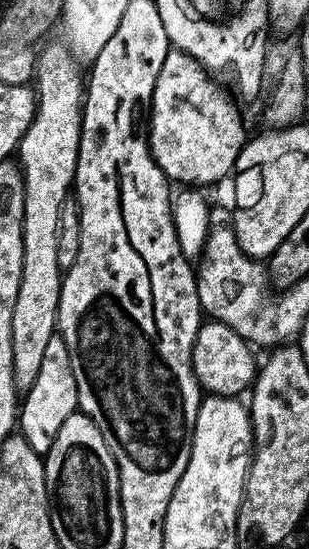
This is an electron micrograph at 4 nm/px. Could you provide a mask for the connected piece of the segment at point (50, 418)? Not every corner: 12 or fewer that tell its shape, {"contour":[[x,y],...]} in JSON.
{"contour":[[60,337],[47,341],[35,385],[19,403],[19,433],[46,456],[78,410]]}

